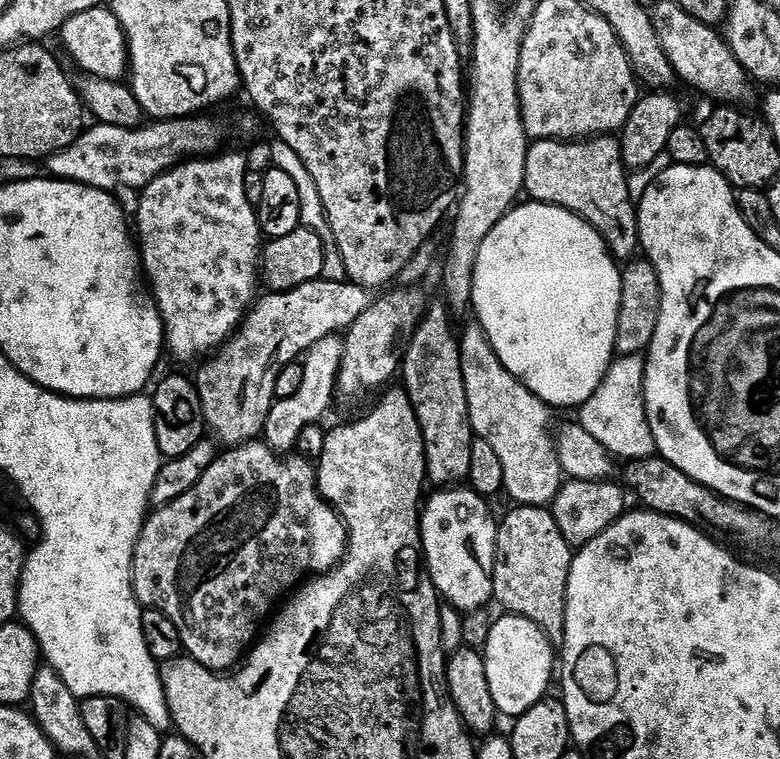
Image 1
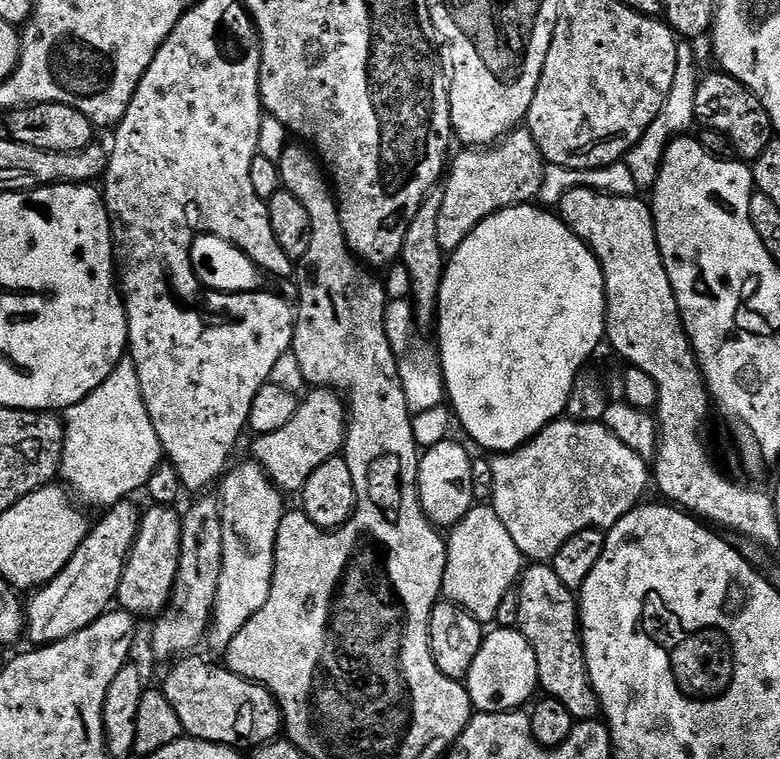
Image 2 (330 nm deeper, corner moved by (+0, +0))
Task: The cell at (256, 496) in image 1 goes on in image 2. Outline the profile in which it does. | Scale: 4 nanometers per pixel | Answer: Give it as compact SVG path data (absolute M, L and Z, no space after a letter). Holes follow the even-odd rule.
M152 506L149 509L140 517L140 529L116 591L119 607L137 618L152 618L156 609L170 600L179 568L181 513L176 513L177 509L172 506Z

